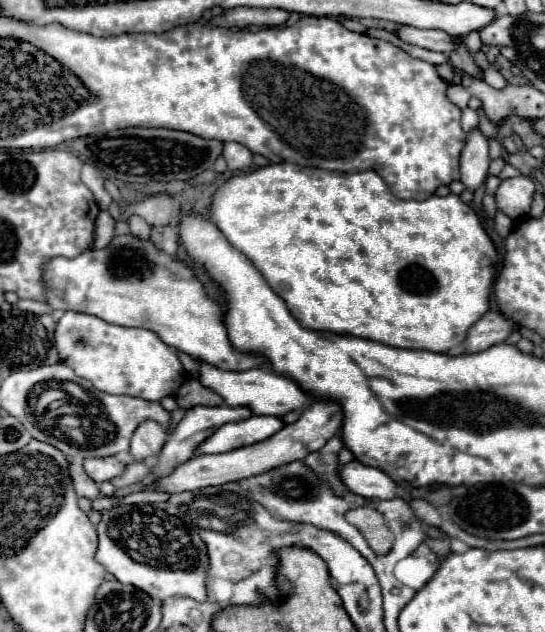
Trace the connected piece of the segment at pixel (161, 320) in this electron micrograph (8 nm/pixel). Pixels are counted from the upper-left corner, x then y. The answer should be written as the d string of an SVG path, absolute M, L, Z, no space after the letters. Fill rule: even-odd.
M118 235L106 249L92 249L74 259L50 259L44 267L44 283L52 309L90 313L114 325L150 329L158 333L160 339L172 349L188 353L196 361L218 369L246 371L266 363L260 353L238 351L232 347L220 303L204 291L200 279L186 261L172 259L168 253L156 249L150 239L142 241L134 235ZM118 247L138 247L148 273L114 277L110 259Z

